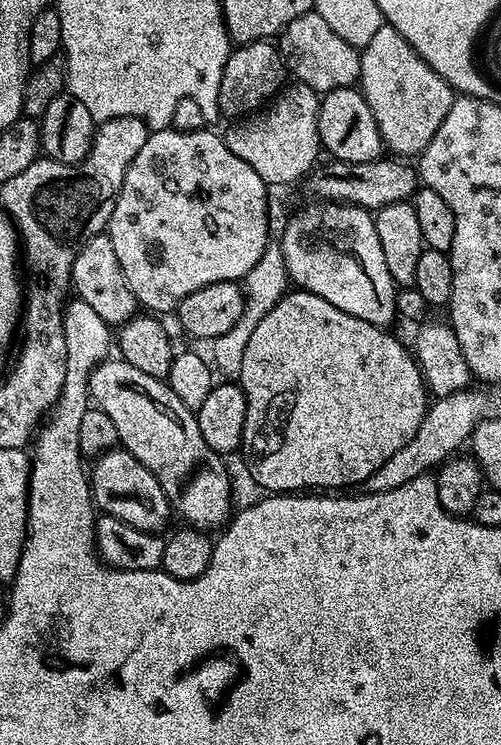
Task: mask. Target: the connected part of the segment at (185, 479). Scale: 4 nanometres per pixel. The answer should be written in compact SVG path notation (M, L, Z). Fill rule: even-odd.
M109 358L92 371L89 397L114 421L120 444L162 486L169 505L185 516L189 525L205 530L220 530L233 515L232 480L228 477L225 457L206 446L193 409L182 406L178 394L164 380L142 374L123 358Z

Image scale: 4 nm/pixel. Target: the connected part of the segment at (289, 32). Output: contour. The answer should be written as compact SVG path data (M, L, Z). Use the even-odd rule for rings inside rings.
M310 11L294 18L284 27L278 37L278 47L284 59L285 69L292 72L297 81L313 88L321 94L339 88L351 88L360 78L360 52L351 48L330 25L323 20L322 14Z

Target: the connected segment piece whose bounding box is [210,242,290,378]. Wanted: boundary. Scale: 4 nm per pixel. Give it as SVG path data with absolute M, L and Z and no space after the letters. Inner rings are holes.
M269 243L262 258L258 258L258 262L254 262L252 269L244 276L242 287L245 295L242 318L238 318L238 322L234 322L234 326L230 326L226 334L217 336L210 344L212 348L210 363L219 375L220 372L224 375L221 376L224 378L239 377L242 370L242 357L246 355L246 342L250 342L250 334L254 334L254 326L258 326L258 322L262 322L262 318L266 318L266 314L270 314L270 310L274 310L277 302L289 291L288 271L279 243Z

